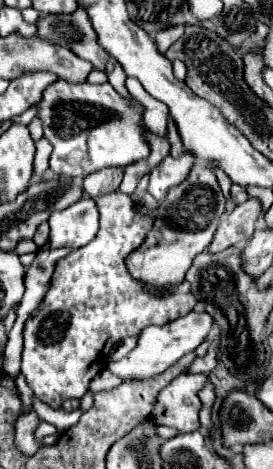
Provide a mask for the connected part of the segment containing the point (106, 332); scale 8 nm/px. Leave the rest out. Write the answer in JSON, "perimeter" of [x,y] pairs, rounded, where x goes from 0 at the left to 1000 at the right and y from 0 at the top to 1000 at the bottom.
{"perimeter":[[[432,405],[410,414],[352,418],[344,431],[366,452],[366,490],[352,507],[308,529],[212,554],[161,640],[88,691],[88,751],[73,793],[88,797],[95,819],[117,827],[132,849],[176,857],[176,866],[190,866],[198,874],[220,874],[234,853],[300,849],[322,836],[337,806],[381,785],[381,772],[396,772],[410,742],[440,725],[454,725],[462,716],[505,716],[549,691],[593,695],[652,674],[689,670],[718,652],[718,635],[696,627],[689,601],[667,601],[645,623],[593,635],[527,623],[520,610],[469,584],[454,550],[505,529],[505,516],[527,512],[535,495],[557,486],[557,465],[505,456],[476,418]]]}

